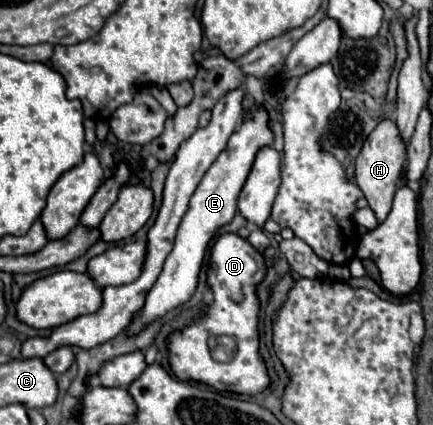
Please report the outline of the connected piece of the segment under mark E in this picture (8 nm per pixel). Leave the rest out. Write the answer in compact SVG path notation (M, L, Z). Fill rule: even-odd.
M252 104L250 108L244 110L242 122L232 132L226 148L212 162L212 166L204 174L202 182L198 184L194 196L190 198L188 212L184 214L184 218L180 222L176 242L174 242L174 248L172 248L172 252L168 254L168 258L164 262L164 270L158 276L152 290L148 292L142 312L128 326L128 330L126 330L128 334L140 332L148 322L152 322L152 320L164 316L168 310L174 310L176 306L184 304L194 294L196 284L198 284L198 274L200 274L202 260L204 260L206 246L208 246L210 238L214 236L214 232L220 226L228 224L234 218L238 194L240 194L240 190L242 190L242 186L244 186L244 182L246 182L246 178L252 170L252 164L254 164L254 158L256 158L258 150L264 148L264 146L272 146L272 144L274 144L274 132L270 130L268 110L262 104Z

